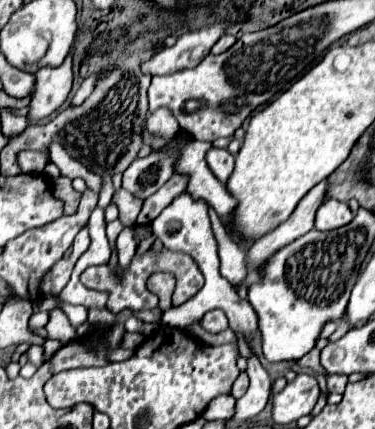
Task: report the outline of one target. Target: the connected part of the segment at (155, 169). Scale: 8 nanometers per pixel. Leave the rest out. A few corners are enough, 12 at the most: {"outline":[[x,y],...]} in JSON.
{"outline":[[174,150],[134,160],[122,188],[146,200],[174,174]]}

